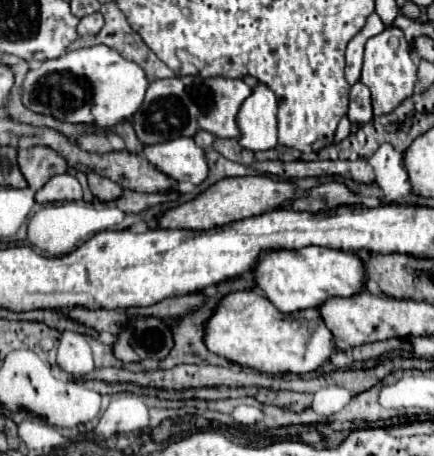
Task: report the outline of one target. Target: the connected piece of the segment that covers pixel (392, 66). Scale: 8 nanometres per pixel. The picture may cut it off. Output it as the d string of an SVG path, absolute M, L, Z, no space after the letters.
M387 28L387 34L377 34L375 38L367 40L361 82L365 82L371 90L375 116L393 112L403 100L413 96L413 86L417 82L417 68L409 56L407 40L399 28Z

